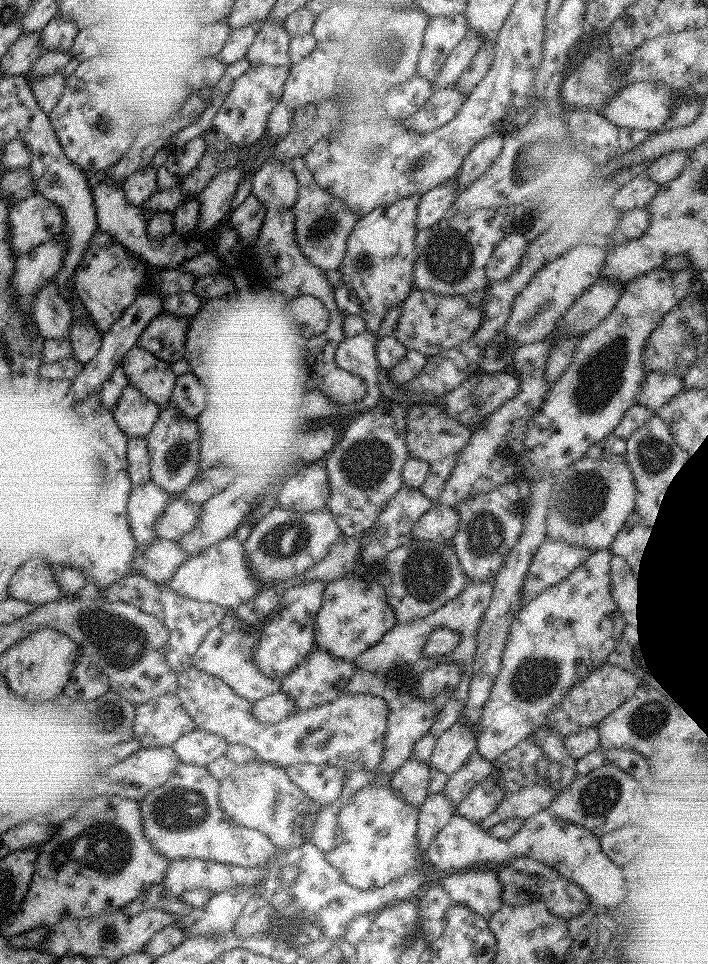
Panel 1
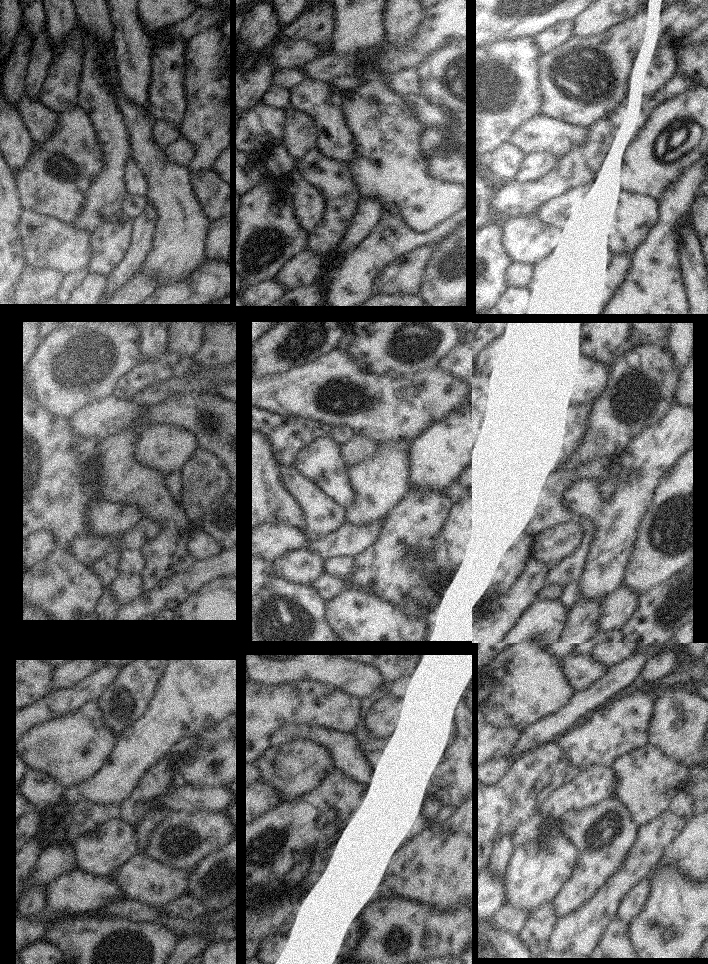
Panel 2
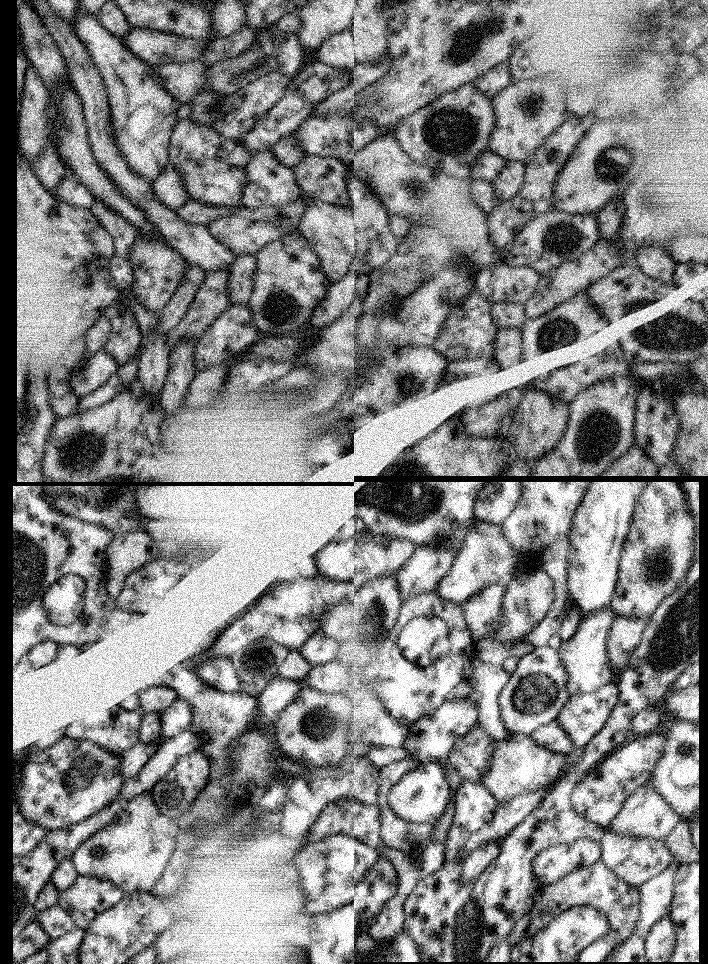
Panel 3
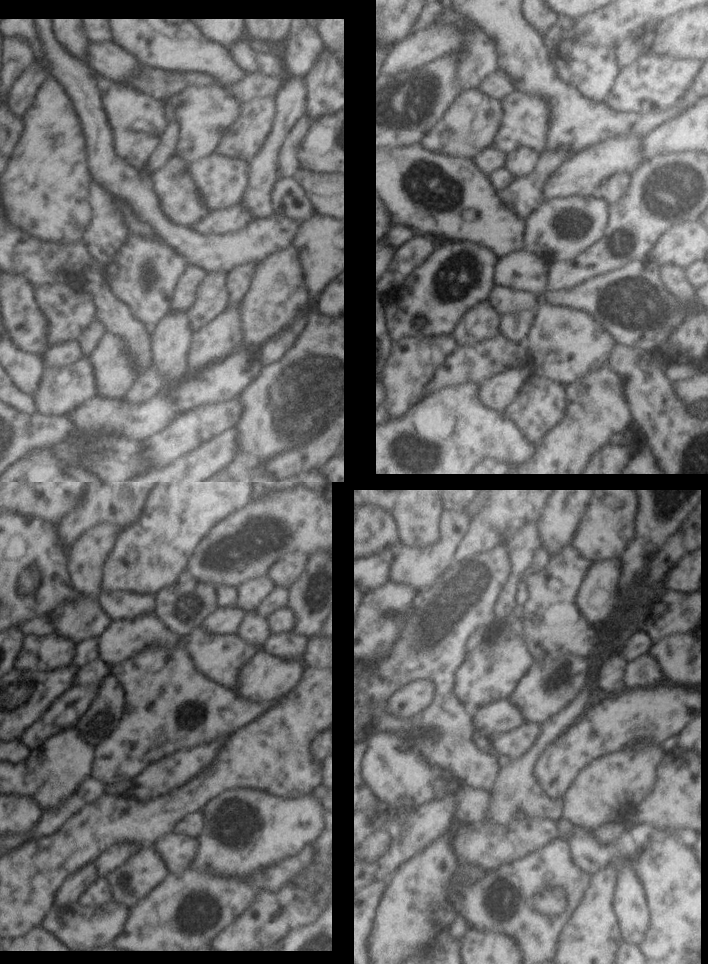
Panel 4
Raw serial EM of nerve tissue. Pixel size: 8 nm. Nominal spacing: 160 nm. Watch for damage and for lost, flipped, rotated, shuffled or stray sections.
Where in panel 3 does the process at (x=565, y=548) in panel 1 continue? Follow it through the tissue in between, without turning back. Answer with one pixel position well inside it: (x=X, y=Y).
(x=602, y=523)

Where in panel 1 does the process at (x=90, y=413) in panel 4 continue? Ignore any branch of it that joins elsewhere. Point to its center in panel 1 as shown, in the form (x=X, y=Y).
(x=180, y=516)

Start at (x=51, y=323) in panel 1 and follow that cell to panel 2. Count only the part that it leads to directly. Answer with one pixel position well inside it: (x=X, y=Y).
(x=133, y=48)

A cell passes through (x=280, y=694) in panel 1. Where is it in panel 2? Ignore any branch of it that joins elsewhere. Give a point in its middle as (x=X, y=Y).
(x=350, y=540)

